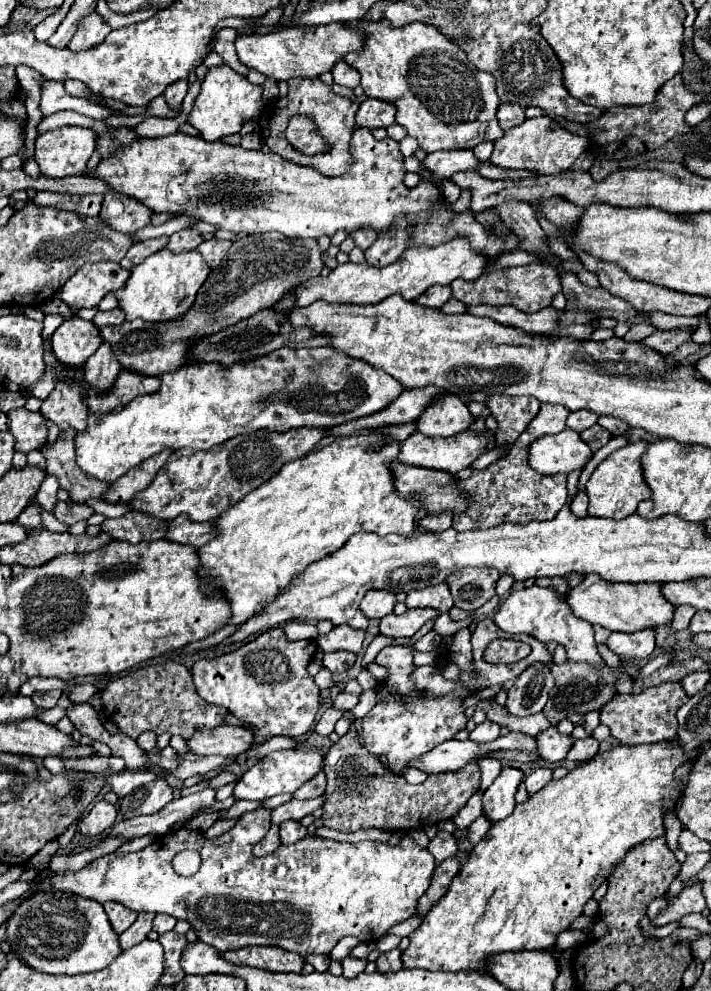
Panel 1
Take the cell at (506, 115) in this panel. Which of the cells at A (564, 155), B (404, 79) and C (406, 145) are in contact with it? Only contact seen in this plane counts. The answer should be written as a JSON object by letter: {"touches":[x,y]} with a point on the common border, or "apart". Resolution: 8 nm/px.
{"A":{"touches":[516,125]},"B":{"touches":[496,118]},"C":"apart"}

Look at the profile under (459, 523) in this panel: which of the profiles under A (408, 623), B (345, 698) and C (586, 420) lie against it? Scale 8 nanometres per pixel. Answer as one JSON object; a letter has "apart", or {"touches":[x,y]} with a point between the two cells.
{"A":"apart","B":"apart","C":{"touches":[566,419]}}

